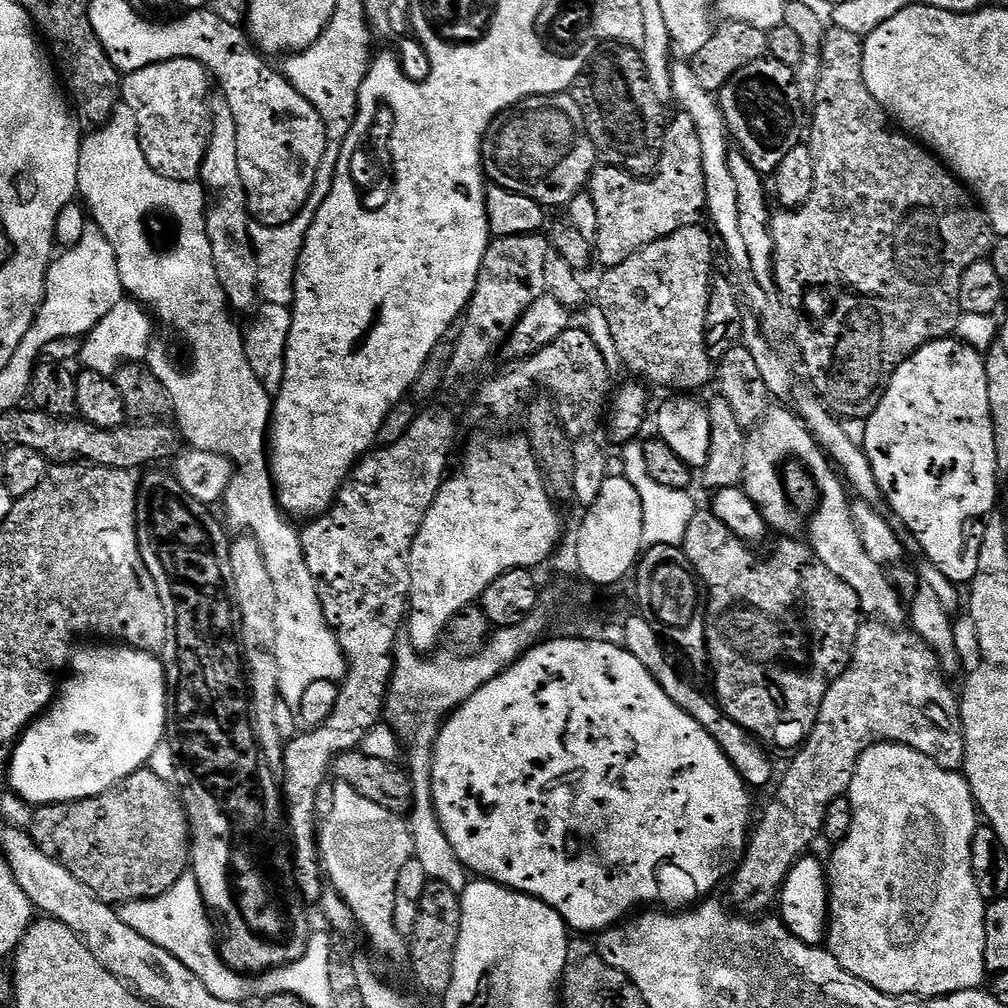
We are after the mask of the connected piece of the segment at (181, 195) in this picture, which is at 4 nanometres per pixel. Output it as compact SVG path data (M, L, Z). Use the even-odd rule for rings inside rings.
M121 102L105 124L99 125L89 136L87 133L83 137L78 158L76 191L91 223L108 241L116 256L118 274L122 278L125 293L136 303L151 309L159 323L161 320L162 323L169 324L174 331L180 332L181 338L192 347L192 365L189 366L188 372L176 368L175 362L159 350L149 352L146 366L154 374L154 378L158 378L158 382L166 386L168 396L172 399L174 416L176 412L175 423L183 439L198 450L227 456L234 465L232 481L224 495L222 509L224 508L225 514L228 515L227 527L237 528L235 531L240 534L255 536L262 550L262 558L266 558L266 570L270 570L270 582L274 582L274 594L278 594L276 657L280 671L280 698L287 707L289 704L292 710L299 709L302 694L306 694L306 690L314 682L343 681L348 674L348 662L344 659L344 653L340 650L332 627L328 625L322 602L318 598L316 583L306 566L300 532L292 525L295 523L289 519L276 498L268 441L274 400L264 389L262 382L258 382L254 370L250 370L241 329L236 329L235 322L231 320L233 317L226 311L224 291L220 289L206 234L204 186L199 182L187 184L167 180L152 169L150 162L146 162L146 154L142 154L142 142L138 134L138 122L134 122L134 110ZM151 212L165 212L176 223L176 241L169 252L156 252L151 238L148 237L148 215Z

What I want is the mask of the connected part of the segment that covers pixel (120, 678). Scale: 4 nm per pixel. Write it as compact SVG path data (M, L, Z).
M108 646L112 648L84 648L81 652L73 651L70 656L72 677L68 685L63 685L62 695L41 715L24 729L24 735L16 741L12 749L12 762L8 765L6 779L12 783L11 791L16 793L29 806L46 804L64 804L67 800L85 800L91 796L110 790L120 780L125 780L130 774L139 772L151 761L154 750L165 743L166 729L170 724L170 693L166 679L166 668L163 663L156 661L157 657L150 652L139 652L137 648L127 646Z

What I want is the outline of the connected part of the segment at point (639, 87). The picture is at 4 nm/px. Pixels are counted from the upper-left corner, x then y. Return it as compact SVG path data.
M625 44L599 45L600 49L593 54L580 69L580 77L570 89L574 102L578 102L578 110L582 110L582 118L586 122L586 130L596 147L596 155L605 165L623 168L632 176L647 178L655 172L660 164L660 155L666 143L665 105L654 94L650 87L650 78L646 78L646 66L642 62L639 51Z

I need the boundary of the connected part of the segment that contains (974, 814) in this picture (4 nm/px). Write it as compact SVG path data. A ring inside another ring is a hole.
M871 744L862 754L852 775L852 784L846 793L854 810L854 826L841 844L831 849L832 857L826 860L828 878L828 926L826 947L833 958L854 978L874 986L874 990L885 992L887 996L906 996L909 998L935 998L952 996L955 992L971 992L979 989L986 980L984 955L986 954L986 901L974 886L974 874L970 866L970 846L978 827L978 809L968 781L959 771L951 772L938 762L926 758L918 750L905 744Z

